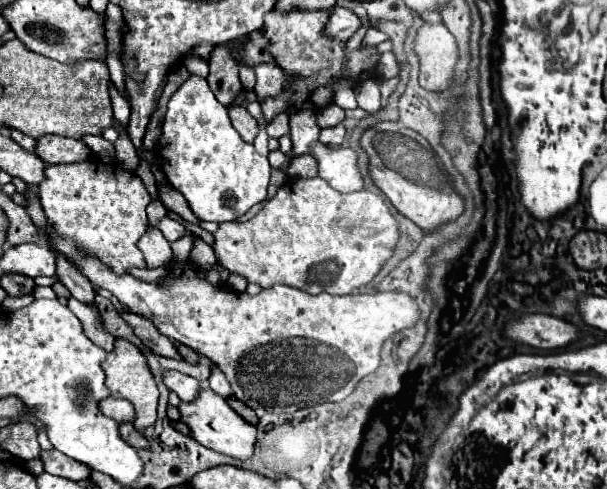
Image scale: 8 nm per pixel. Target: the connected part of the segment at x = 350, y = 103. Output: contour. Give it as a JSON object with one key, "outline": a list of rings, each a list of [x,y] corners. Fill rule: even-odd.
{"outline":[[[343,80],[343,82],[339,84],[339,90],[335,92],[335,98],[333,98],[333,102],[335,102],[337,106],[341,106],[343,110],[353,110],[353,108],[357,108],[353,86],[351,86],[349,82],[345,82],[345,80]]]}

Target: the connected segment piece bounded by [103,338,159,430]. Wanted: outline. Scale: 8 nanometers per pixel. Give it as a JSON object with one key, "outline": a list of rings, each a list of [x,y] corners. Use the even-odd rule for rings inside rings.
{"outline":[[[117,338],[115,340],[115,348],[107,354],[105,362],[103,362],[103,370],[107,374],[107,386],[111,390],[111,396],[115,398],[125,398],[135,406],[137,418],[135,418],[135,426],[137,430],[145,430],[147,426],[155,424],[157,420],[157,400],[159,400],[159,390],[155,384],[155,378],[147,366],[147,360],[143,356],[143,352],[131,344],[125,338]]]}

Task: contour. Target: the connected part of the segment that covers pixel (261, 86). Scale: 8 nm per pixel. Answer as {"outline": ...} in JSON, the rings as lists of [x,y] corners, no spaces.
{"outline":[[[265,62],[265,64],[257,64],[255,68],[255,92],[259,96],[259,102],[265,100],[265,96],[271,94],[279,94],[279,90],[283,88],[283,84],[289,80],[289,76],[285,74],[285,70],[281,70],[279,66],[275,66],[273,62]]]}

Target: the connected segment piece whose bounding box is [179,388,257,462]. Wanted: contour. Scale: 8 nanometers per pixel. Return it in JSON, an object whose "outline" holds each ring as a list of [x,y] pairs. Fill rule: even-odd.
{"outline":[[[203,388],[199,392],[199,398],[195,402],[181,402],[179,406],[181,420],[191,428],[193,438],[203,444],[209,450],[221,452],[225,456],[233,456],[237,460],[251,460],[253,448],[257,442],[257,428],[249,422],[245,422],[221,396],[217,396],[213,390]]]}

